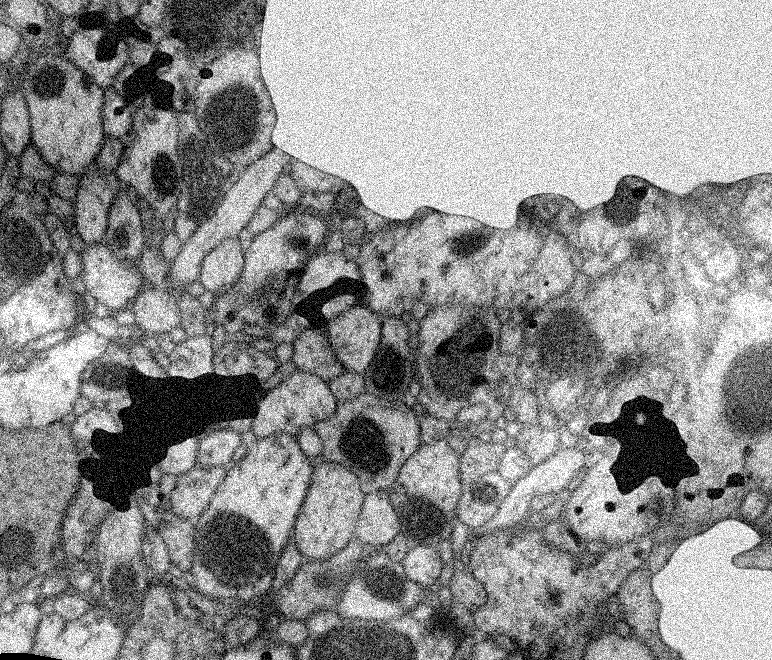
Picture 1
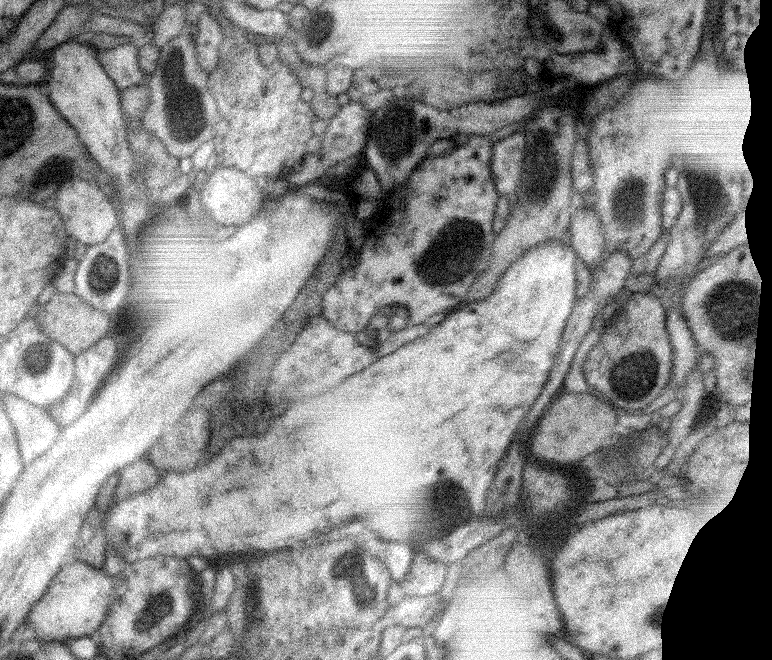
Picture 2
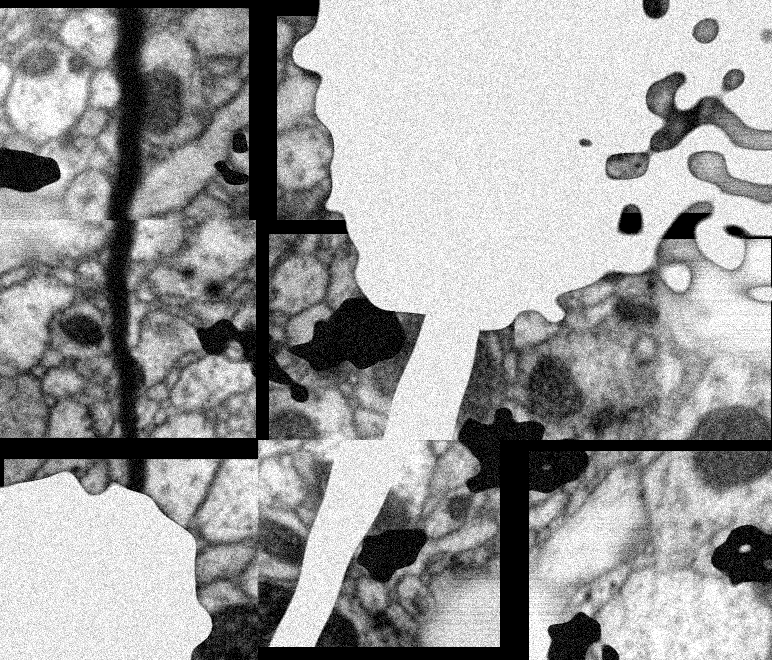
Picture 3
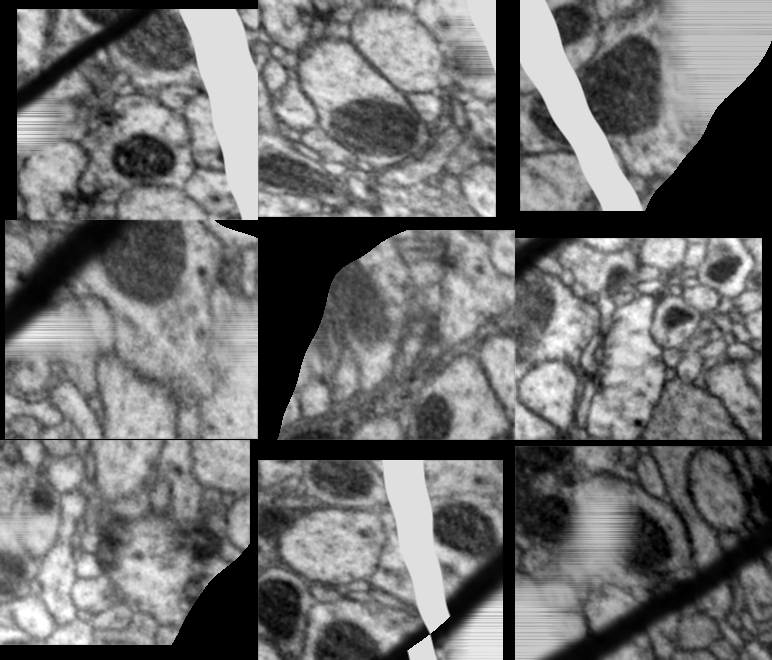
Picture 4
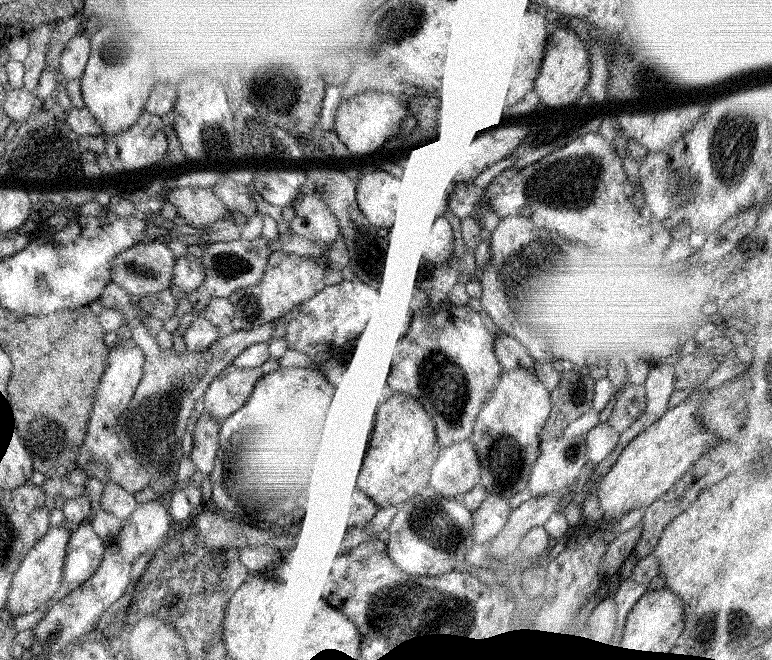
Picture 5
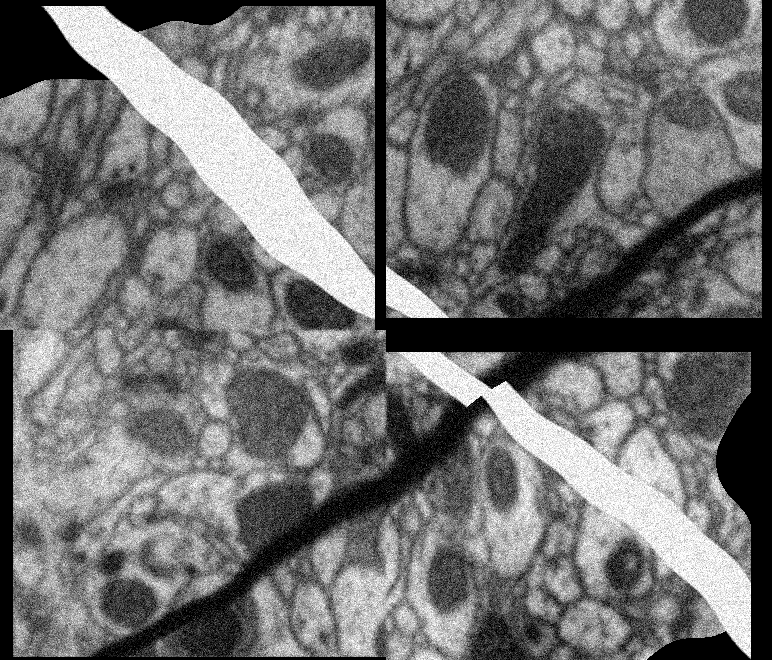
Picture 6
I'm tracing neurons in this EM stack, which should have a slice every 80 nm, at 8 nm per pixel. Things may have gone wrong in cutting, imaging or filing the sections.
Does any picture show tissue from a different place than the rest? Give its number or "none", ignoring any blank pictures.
2

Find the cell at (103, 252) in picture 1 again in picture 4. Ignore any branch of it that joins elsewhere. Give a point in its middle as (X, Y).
(600, 272)

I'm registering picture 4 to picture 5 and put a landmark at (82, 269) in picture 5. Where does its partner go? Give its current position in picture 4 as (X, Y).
(640, 363)

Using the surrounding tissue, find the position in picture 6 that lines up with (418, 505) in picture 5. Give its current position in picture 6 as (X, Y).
(347, 173)

